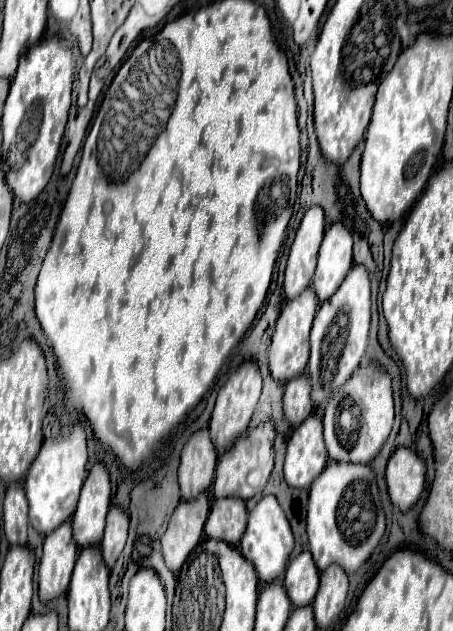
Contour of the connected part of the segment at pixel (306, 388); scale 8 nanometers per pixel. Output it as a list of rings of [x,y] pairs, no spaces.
[[[306,373],[290,379],[284,393],[284,417],[292,427],[298,427],[312,413],[310,379]]]

